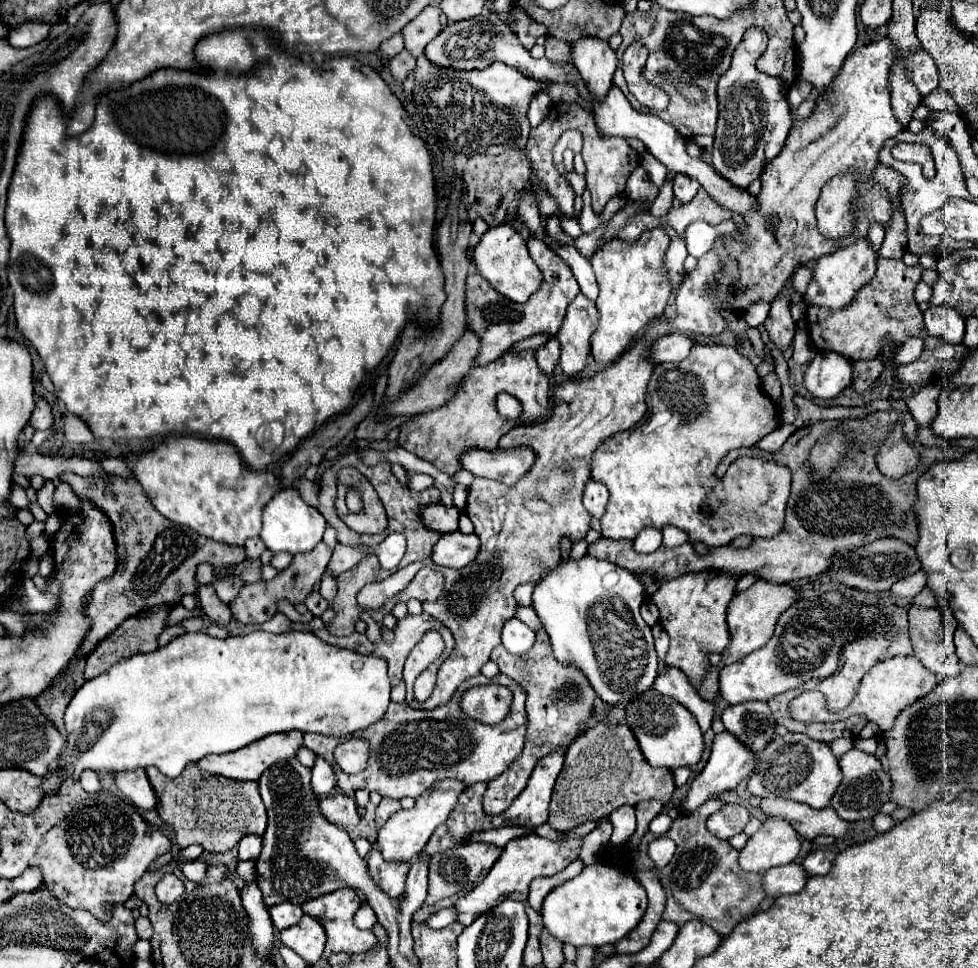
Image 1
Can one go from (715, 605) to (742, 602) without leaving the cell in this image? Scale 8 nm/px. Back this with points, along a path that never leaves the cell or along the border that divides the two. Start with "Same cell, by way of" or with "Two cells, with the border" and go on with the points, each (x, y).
Two cells, with the border (721, 654), (730, 645), (731, 642), (730, 631), (727, 625), (727, 609), (730, 605), (730, 602), (732, 601), (732, 598), (737, 594), (737, 592)

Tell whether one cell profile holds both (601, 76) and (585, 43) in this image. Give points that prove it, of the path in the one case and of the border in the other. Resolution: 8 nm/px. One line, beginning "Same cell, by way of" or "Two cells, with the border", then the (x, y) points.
Same cell, by way of (598, 62)

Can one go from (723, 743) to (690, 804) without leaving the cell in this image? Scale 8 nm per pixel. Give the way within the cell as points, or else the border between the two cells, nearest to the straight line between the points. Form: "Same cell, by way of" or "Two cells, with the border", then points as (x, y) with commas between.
Same cell, by way of (708, 774)

